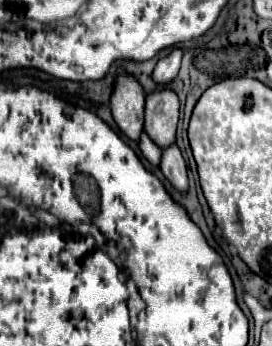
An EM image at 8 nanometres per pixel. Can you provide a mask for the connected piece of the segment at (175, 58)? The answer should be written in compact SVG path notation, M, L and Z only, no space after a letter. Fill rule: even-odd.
M173 50L167 58L159 60L155 66L155 72L153 72L155 84L159 84L159 86L169 84L177 76L179 64L181 64L181 50Z

